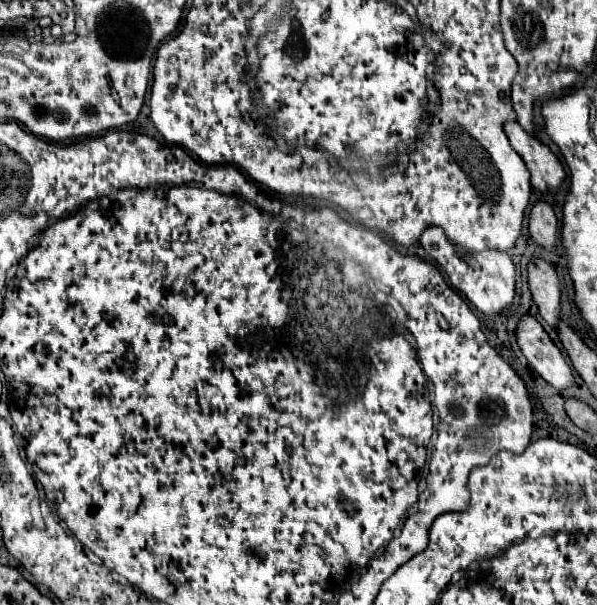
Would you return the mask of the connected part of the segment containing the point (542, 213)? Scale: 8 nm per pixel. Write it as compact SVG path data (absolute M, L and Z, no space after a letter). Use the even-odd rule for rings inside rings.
M536 200L528 216L528 230L532 240L544 246L546 250L552 250L556 242L556 226L558 226L558 220L552 206L544 200Z

